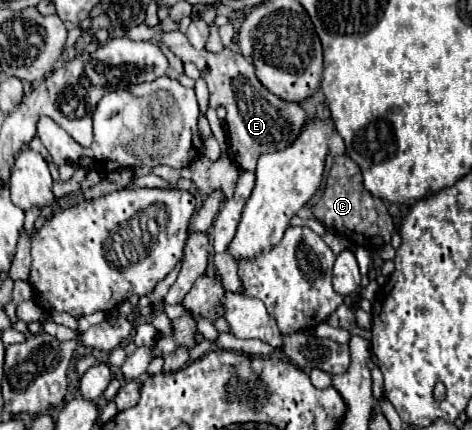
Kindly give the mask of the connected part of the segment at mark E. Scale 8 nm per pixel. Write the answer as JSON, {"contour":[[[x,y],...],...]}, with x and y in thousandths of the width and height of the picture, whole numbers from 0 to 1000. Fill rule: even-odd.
{"contour":[[[345,72],[341,95],[392,147],[405,142],[426,165],[426,179],[439,188],[443,202],[443,249],[472,244],[481,253],[477,291],[485,309],[485,356],[494,374],[519,393],[540,398],[540,379],[549,360],[578,356],[591,347],[604,347],[625,328],[638,295],[650,281],[650,263],[638,253],[633,240],[600,235],[587,221],[578,221],[570,207],[553,198],[553,188],[540,179],[540,156],[532,142],[523,142],[511,123],[498,123],[489,114],[472,114],[468,123],[447,119],[417,119],[392,77],[375,72]]]}

